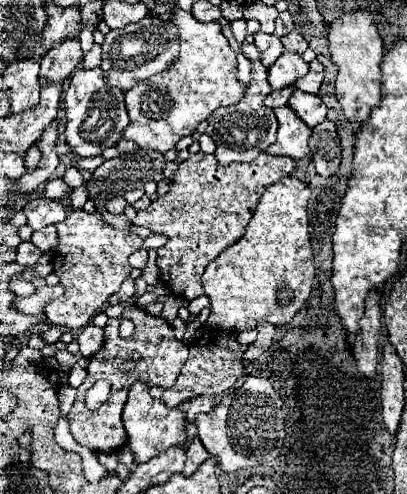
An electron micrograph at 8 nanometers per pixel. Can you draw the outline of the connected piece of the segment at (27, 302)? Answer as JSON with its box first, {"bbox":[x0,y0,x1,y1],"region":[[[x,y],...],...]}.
{"bbox":[14,285,64,321],"region":[[[56,285],[56,287],[42,287],[42,289],[36,289],[34,295],[30,297],[16,297],[14,299],[14,305],[20,313],[26,315],[33,315],[37,317],[40,321],[44,321],[44,305],[52,299],[60,297],[60,293],[64,293],[62,285]]]}

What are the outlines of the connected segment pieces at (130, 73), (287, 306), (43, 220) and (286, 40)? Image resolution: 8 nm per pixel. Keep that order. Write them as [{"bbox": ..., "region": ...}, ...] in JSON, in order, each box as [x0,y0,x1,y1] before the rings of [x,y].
[{"bbox":[102,17,178,91],"region":[[[144,17],[142,21],[128,25],[124,29],[114,29],[106,35],[106,41],[102,45],[102,71],[104,81],[110,87],[118,87],[120,91],[128,91],[140,81],[146,81],[148,77],[168,69],[178,59],[178,33],[172,23]]]},{"bbox":[202,177,314,333],"region":[[[294,177],[264,191],[244,237],[216,257],[202,275],[202,289],[210,299],[206,325],[234,333],[254,329],[254,319],[284,325],[306,303],[314,281],[312,247],[306,237],[308,197],[310,189]]]},{"bbox":[22,197,66,231],"region":[[[44,197],[28,201],[22,211],[28,219],[28,225],[34,231],[40,231],[48,225],[56,225],[56,223],[64,221],[64,217],[66,217],[66,207],[60,201],[50,201]]]},{"bbox":[282,31,308,53],"region":[[[292,31],[288,35],[282,37],[282,45],[286,51],[292,51],[292,53],[304,53],[308,49],[308,43],[304,41],[304,37],[298,33],[298,31]]]}]

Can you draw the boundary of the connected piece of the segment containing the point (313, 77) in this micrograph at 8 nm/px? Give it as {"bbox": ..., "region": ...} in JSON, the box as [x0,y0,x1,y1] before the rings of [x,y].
{"bbox":[296,59,324,93],"region":[[[314,59],[310,63],[310,73],[304,75],[300,81],[296,81],[296,89],[304,91],[304,93],[318,93],[322,81],[324,81],[324,67],[320,61]]]}

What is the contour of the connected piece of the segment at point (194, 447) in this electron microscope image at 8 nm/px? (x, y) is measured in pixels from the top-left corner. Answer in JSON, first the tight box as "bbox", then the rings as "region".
{"bbox":[182,437,210,477],"region":[[[198,437],[192,439],[192,443],[190,443],[188,449],[186,449],[186,465],[184,465],[182,475],[184,475],[184,477],[192,475],[192,473],[198,469],[198,465],[200,465],[204,459],[208,459],[208,457],[210,457],[210,455],[208,455],[208,451],[204,449],[202,441],[200,441]]]}

